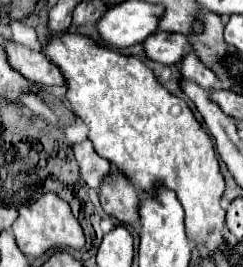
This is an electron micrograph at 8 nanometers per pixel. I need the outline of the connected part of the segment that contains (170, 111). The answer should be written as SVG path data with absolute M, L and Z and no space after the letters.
M54 33L42 51L62 71L66 81L64 101L90 129L88 139L94 143L98 155L132 179L140 191L152 191L158 181L172 189L186 211L190 241L204 243L208 251L214 251L224 241L222 227L226 213L220 207L224 177L212 139L200 127L188 103L164 89L152 69L138 57L98 45L82 33Z

